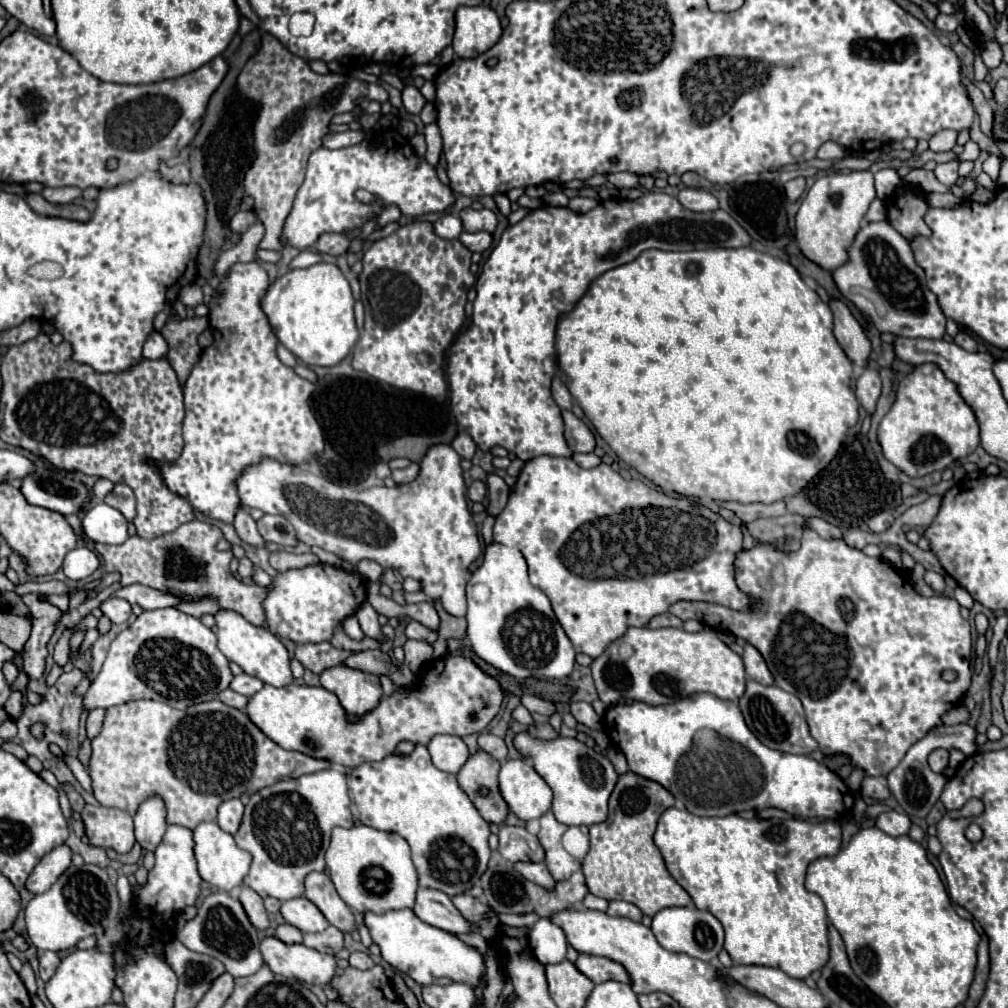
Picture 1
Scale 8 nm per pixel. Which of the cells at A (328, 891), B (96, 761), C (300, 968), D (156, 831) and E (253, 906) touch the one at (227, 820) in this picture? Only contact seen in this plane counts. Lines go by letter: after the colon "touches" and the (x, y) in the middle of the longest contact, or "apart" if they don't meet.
A: apart
B: touches (225, 801)
C: apart
D: apart
E: apart

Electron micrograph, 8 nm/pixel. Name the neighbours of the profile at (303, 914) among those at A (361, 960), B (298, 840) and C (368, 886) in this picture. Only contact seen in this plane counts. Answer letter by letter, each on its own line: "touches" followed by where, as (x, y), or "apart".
A: apart
B: touches (292, 897)
C: apart

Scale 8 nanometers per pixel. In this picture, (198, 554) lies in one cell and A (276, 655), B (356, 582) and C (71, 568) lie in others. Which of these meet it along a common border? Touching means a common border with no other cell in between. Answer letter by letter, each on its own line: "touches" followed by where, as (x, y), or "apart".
A: touches (243, 616)
B: touches (263, 604)
C: touches (98, 556)

